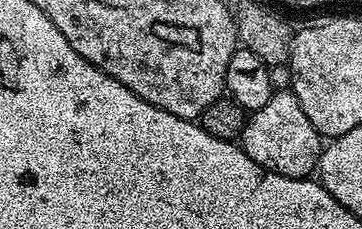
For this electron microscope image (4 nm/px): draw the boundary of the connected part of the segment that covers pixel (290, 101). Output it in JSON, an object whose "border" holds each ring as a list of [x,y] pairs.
{"border":[[[279,89],[264,104],[264,108],[253,111],[247,117],[246,127],[240,139],[242,151],[260,168],[268,168],[280,176],[304,178],[315,173],[318,158],[324,149],[323,135],[304,116],[304,108],[300,108],[300,100],[289,89]]]}

